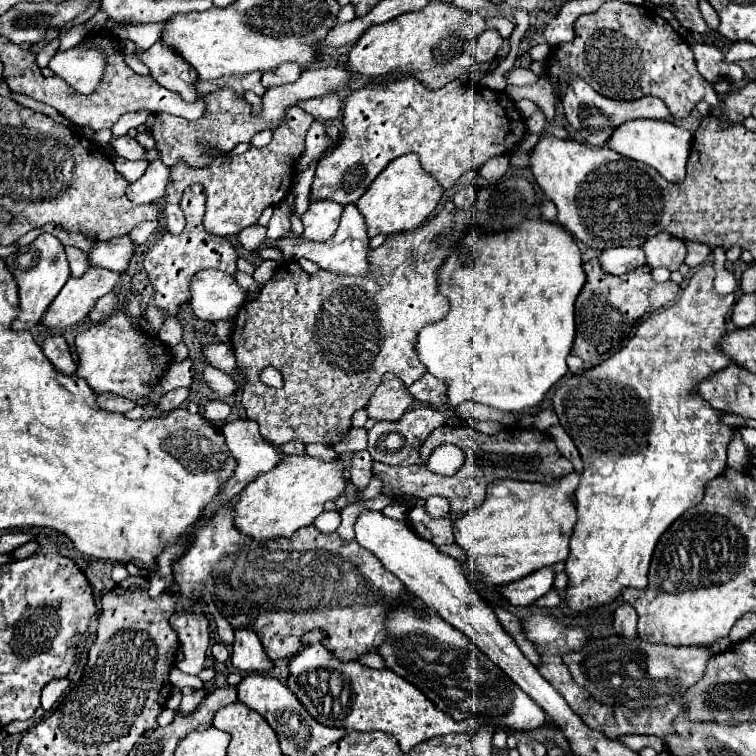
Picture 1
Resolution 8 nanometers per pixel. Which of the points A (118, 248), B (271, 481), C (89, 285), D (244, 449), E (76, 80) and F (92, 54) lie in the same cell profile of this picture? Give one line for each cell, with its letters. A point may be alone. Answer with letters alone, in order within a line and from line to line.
A
B
C
D
E F

